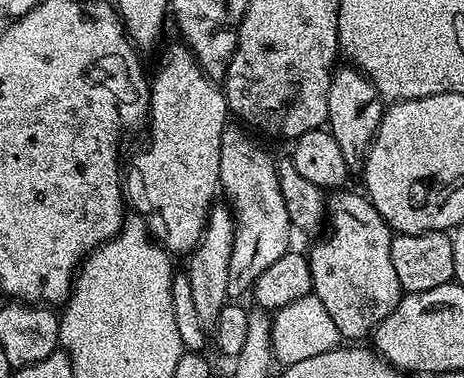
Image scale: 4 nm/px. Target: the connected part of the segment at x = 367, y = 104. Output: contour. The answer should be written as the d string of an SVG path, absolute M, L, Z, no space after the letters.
M338 67L331 78L331 90L327 90L327 130L339 142L343 162L347 162L350 173L361 174L365 160L381 125L383 101L375 86L355 67Z

